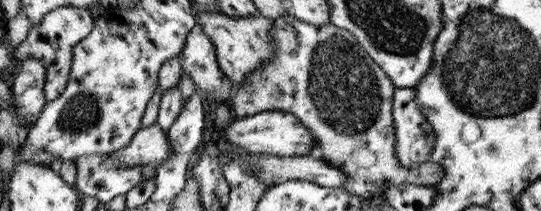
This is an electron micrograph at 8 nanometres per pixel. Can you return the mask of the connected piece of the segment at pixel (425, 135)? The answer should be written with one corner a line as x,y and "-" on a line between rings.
396,88
392,116
399,163
414,167
430,162
436,142
435,132
418,107
412,88

